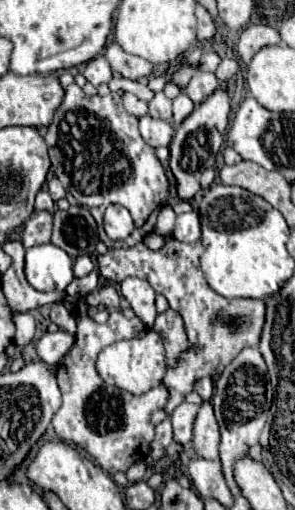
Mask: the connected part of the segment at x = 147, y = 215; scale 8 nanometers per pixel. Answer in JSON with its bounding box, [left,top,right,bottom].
[44,83,170,249]

